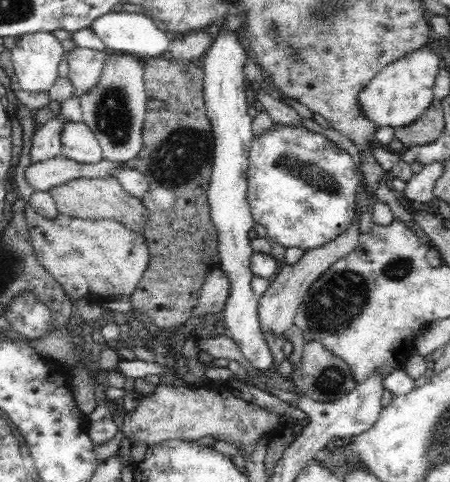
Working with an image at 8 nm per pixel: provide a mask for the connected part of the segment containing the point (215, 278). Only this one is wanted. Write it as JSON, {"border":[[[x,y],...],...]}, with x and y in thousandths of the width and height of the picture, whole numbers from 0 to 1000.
{"border":[[[491,556],[487,560],[473,560],[464,568],[464,577],[456,581],[456,589],[451,589],[447,618],[442,618],[429,651],[433,656],[456,656],[456,651],[496,643],[500,639],[500,627],[509,622],[509,602],[513,602],[509,581],[513,577],[504,577],[504,568]]]}

